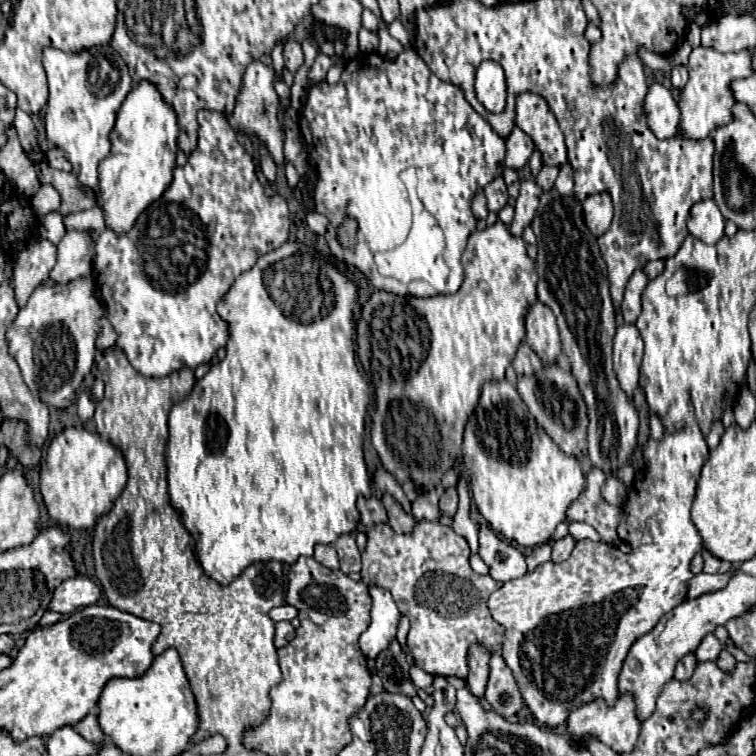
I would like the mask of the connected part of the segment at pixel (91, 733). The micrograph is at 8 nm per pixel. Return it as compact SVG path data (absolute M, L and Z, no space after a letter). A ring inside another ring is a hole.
M90 712L84 720L80 720L76 726L74 726L74 730L78 732L78 734L82 734L88 742L92 742L94 746L98 746L98 748L102 748L104 746L104 732L102 732L102 728L100 728L100 724L98 724L98 714L96 712Z

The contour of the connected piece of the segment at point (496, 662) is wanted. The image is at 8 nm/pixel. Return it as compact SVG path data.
M498 652L492 654L490 660L490 678L486 686L486 702L504 718L514 716L522 708L522 694L514 682L510 668L504 664Z

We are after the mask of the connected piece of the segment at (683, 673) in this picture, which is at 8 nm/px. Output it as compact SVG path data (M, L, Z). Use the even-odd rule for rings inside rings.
M686 654L678 664L676 664L676 672L674 672L674 678L676 680L688 680L696 668L698 660L694 654Z

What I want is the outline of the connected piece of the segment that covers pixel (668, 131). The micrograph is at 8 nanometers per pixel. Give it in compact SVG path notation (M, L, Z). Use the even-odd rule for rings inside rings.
M652 84L648 90L644 108L648 116L648 126L658 140L668 140L678 136L682 114L670 90L666 90L660 84Z

